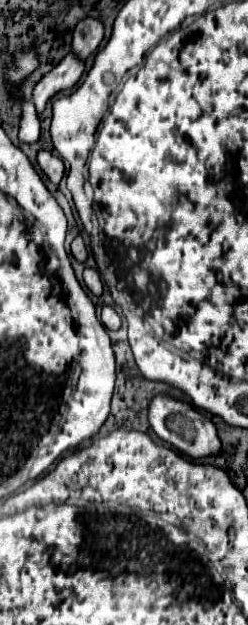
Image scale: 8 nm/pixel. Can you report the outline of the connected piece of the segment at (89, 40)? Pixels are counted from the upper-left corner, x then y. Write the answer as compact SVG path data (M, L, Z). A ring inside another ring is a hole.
M84 18L72 38L72 54L76 54L80 60L86 60L102 42L104 38L104 26L96 18Z

